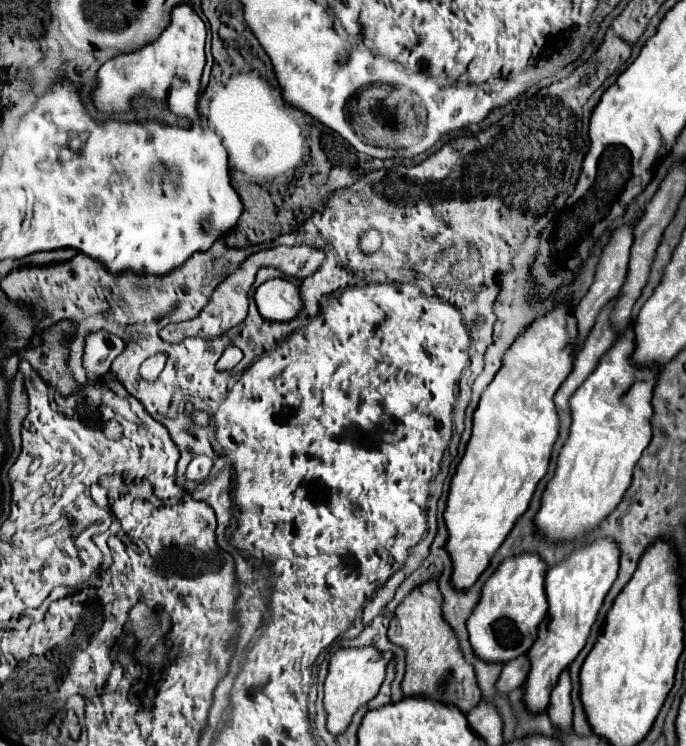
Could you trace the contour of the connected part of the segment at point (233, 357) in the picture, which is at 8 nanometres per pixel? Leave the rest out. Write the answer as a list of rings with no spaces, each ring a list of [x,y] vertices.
[[[228,347],[228,349],[224,351],[224,355],[218,359],[216,371],[232,371],[232,369],[240,363],[240,359],[242,359],[240,349],[236,349],[236,347]]]

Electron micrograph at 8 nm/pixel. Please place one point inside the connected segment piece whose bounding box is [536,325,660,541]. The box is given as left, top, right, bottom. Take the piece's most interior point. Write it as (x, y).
(611, 411)

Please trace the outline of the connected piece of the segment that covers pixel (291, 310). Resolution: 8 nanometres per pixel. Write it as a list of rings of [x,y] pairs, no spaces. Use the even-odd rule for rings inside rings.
[[[278,277],[262,283],[256,289],[254,299],[264,321],[288,323],[296,319],[304,309],[300,287],[288,281],[286,277]]]

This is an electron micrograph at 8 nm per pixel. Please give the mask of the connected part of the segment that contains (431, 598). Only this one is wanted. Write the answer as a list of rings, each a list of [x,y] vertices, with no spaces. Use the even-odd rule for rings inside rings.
[[[426,581],[414,587],[398,605],[388,627],[388,639],[406,651],[406,675],[402,681],[404,697],[430,697],[440,703],[452,703],[468,713],[480,703],[480,687],[474,667],[466,663],[458,637],[442,615],[442,593],[436,581]]]

